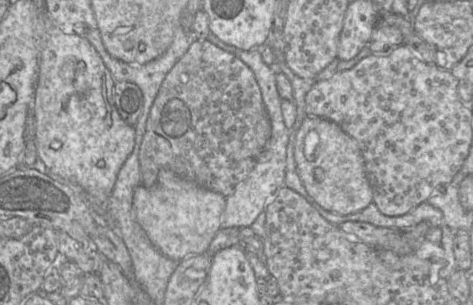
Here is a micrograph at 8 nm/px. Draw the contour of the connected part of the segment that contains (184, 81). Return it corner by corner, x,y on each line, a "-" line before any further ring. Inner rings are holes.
195,40
165,76
151,107
147,119
146,132
139,151
142,184
146,187
152,186
157,180
159,170
168,169
176,175
192,180
207,189
218,192
224,197
228,197
234,192
236,186
242,182
255,167
258,157
269,139
270,126
262,101
261,91
251,69
234,54
222,50
208,40

